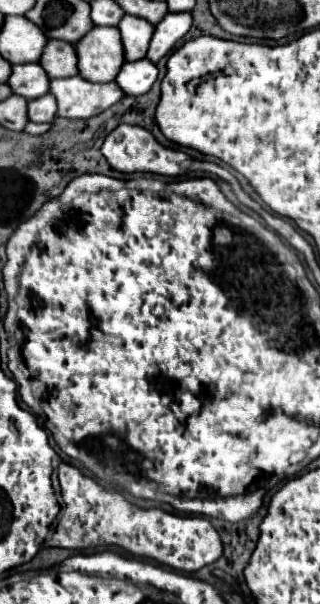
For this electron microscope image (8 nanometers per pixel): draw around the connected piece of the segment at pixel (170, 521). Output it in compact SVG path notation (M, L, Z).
M62 463L58 467L58 477L64 499L64 519L60 519L60 525L50 539L50 547L88 549L98 545L120 545L136 557L156 559L184 571L198 571L222 555L220 535L208 519L178 517L160 507L140 509L128 503L120 493L102 489L72 465Z

